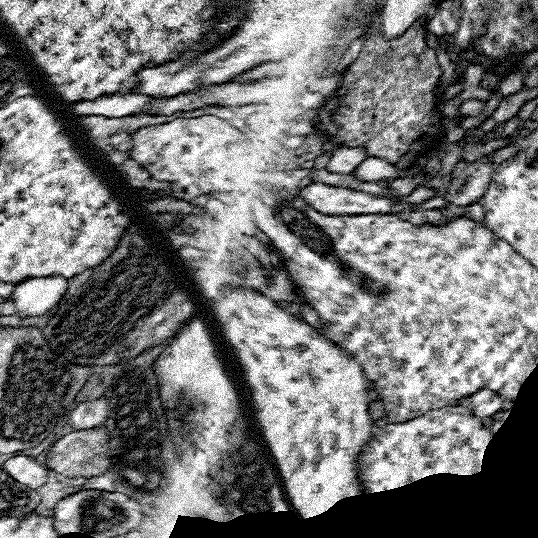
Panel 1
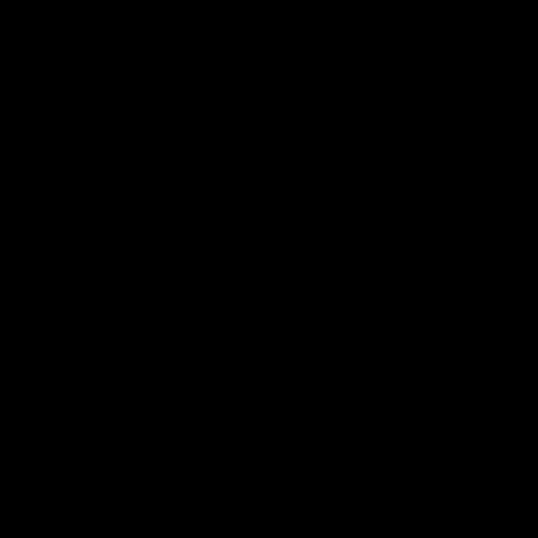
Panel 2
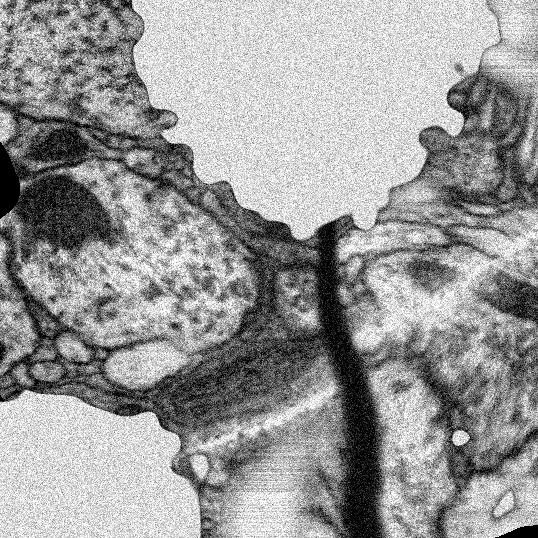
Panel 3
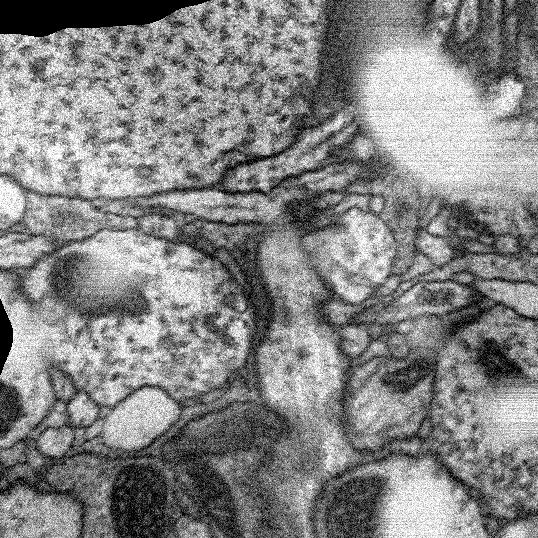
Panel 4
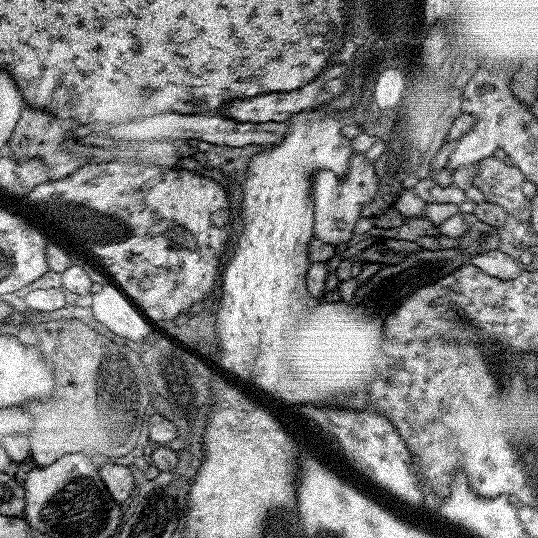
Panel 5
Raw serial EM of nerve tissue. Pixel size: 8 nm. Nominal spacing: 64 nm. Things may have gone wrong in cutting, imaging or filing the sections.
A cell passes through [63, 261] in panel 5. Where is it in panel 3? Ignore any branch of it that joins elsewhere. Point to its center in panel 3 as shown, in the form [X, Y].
[48, 327]

